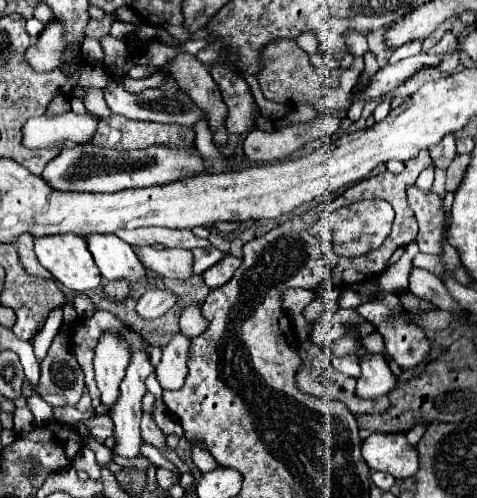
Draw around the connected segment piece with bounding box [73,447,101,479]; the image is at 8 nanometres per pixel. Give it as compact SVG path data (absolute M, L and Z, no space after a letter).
M83 447L83 449L77 453L77 457L75 457L73 461L75 461L75 463L73 463L75 469L87 471L89 477L93 477L93 479L99 479L99 477L101 477L101 469L97 467L95 453L93 453L89 447Z

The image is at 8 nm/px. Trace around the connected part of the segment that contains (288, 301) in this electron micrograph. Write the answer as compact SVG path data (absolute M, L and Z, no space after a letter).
M287 289L283 295L283 309L287 315L299 315L313 301L313 291L309 289Z

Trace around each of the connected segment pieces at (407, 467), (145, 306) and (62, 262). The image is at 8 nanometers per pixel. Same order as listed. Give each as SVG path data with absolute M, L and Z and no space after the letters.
M371 433L361 449L371 471L391 473L395 479L407 479L419 467L417 451L407 445L405 433Z
M149 287L137 301L137 313L145 319L155 319L165 315L167 311L171 311L177 303L177 293L173 293L171 289L157 289L157 287Z
M49 235L49 237L39 237L35 239L35 255L39 263L67 289L85 293L89 289L95 289L97 285L103 283L101 273L93 261L93 255L87 249L87 243L79 235Z

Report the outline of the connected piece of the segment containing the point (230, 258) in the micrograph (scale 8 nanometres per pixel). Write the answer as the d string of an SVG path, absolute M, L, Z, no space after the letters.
M226 255L211 269L207 269L203 273L203 279L205 283L211 287L211 289L217 289L221 285L225 285L231 277L233 277L235 271L240 267L242 260L233 255Z

